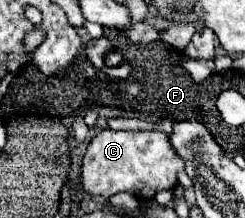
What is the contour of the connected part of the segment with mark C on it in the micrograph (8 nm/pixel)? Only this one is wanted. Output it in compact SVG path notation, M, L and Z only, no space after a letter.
M102 129L90 143L82 161L82 185L86 193L112 197L120 191L128 191L138 199L152 199L162 189L174 189L178 185L178 171L184 169L182 157L178 157L166 133L162 131L112 131Z

